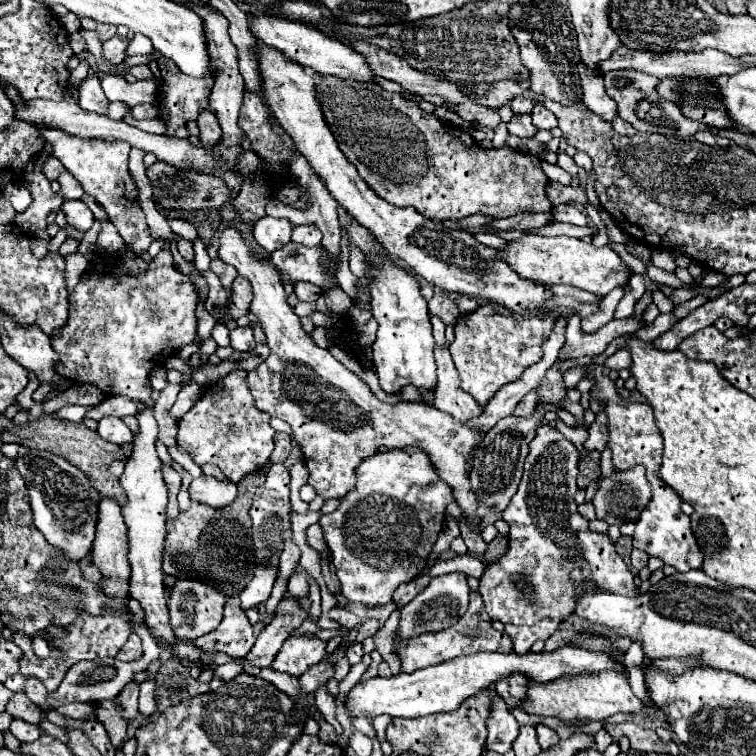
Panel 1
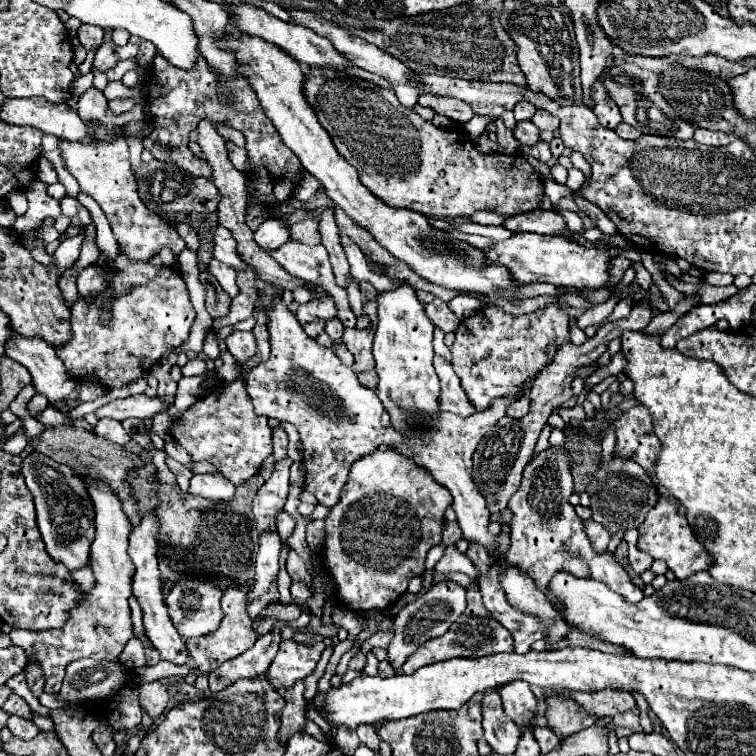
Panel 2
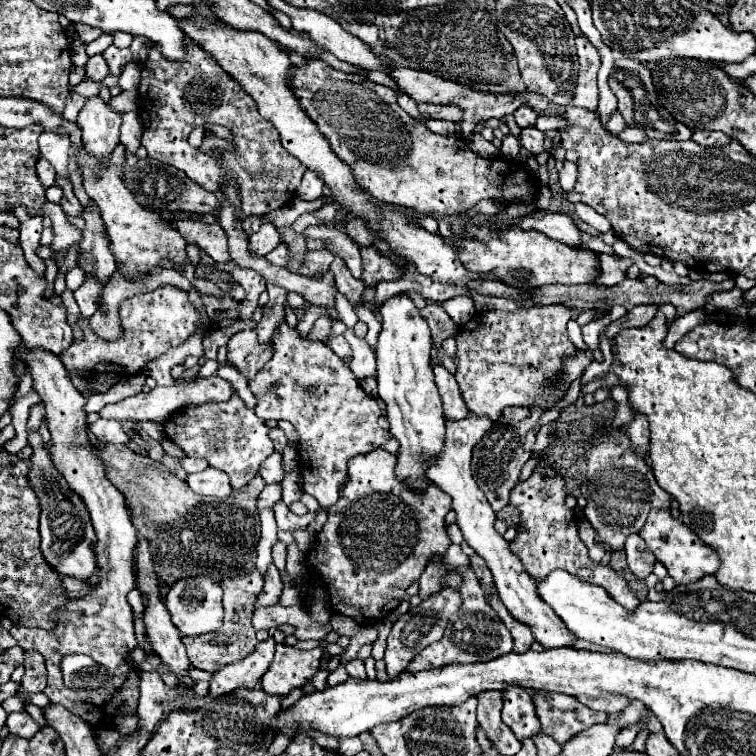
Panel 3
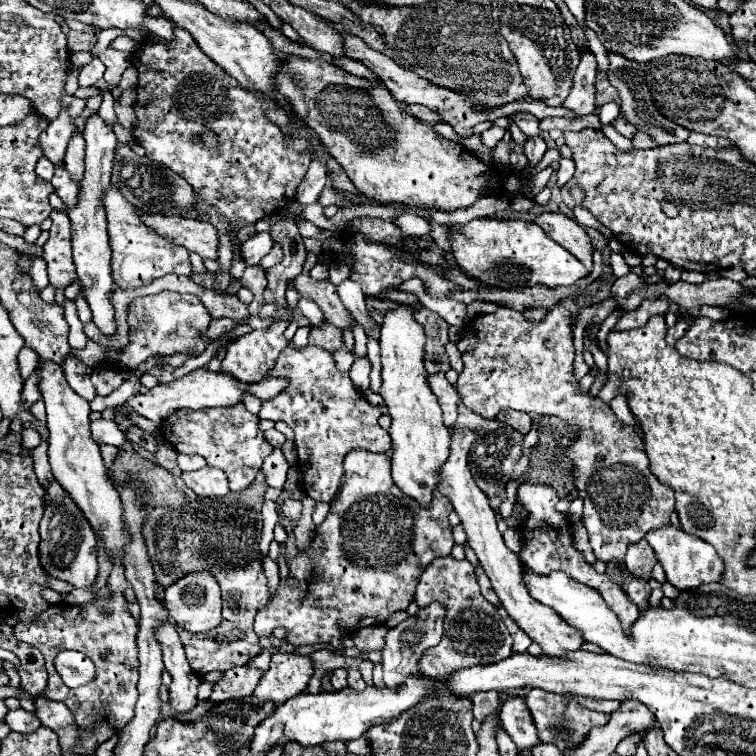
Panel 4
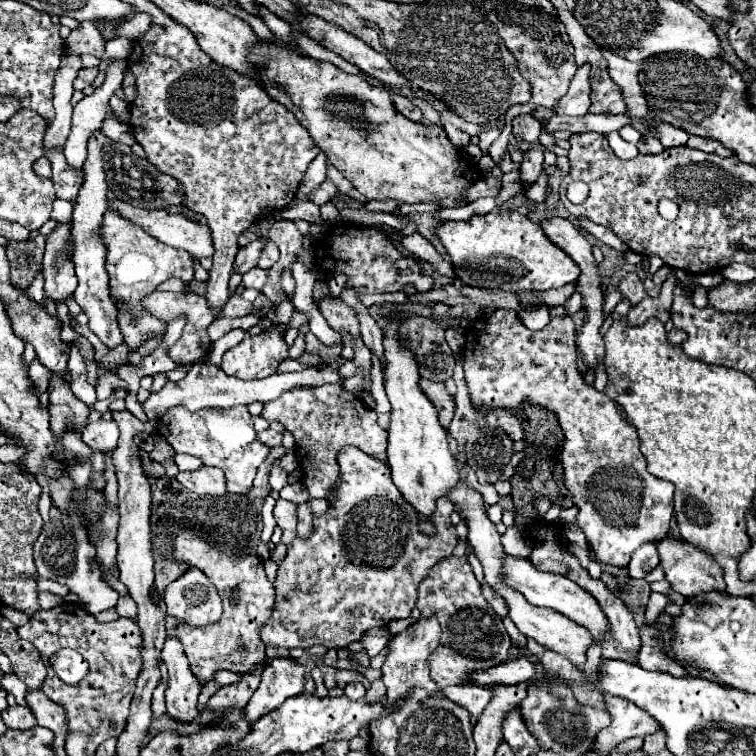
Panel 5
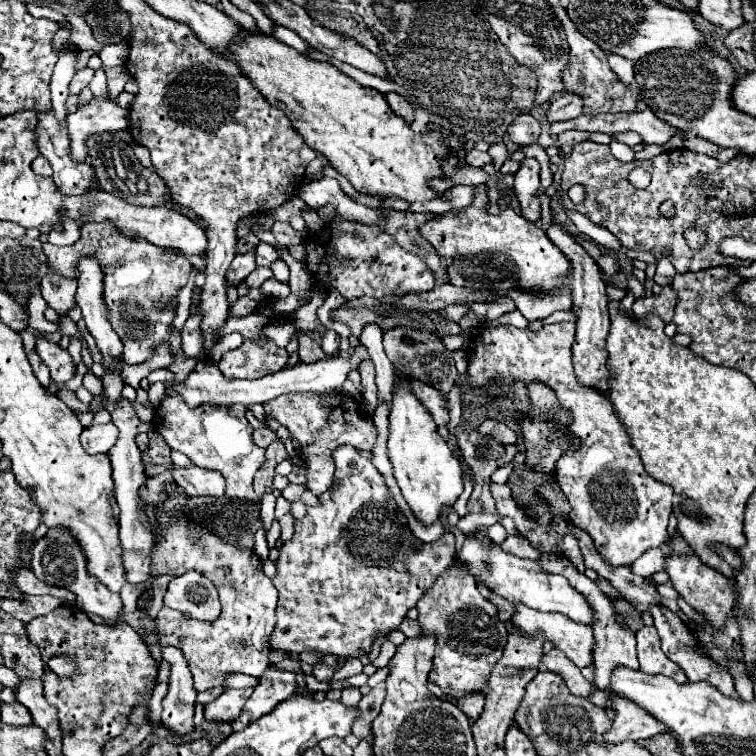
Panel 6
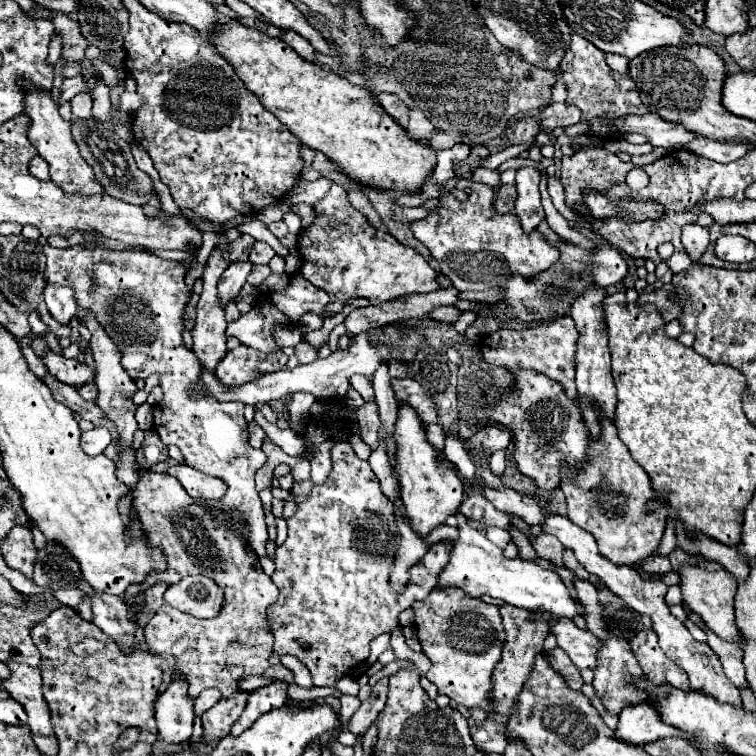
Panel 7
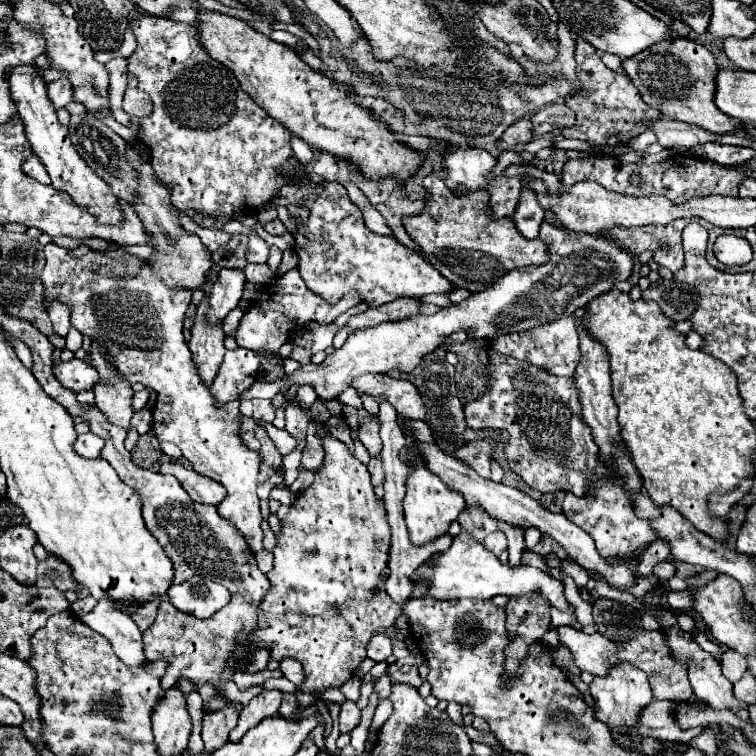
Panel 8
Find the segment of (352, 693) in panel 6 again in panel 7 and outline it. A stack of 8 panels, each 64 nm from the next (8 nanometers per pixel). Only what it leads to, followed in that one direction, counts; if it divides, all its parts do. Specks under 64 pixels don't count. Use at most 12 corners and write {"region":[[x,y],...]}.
{"region":[[342,696],[340,718],[348,726],[352,714],[358,710],[356,696]]}

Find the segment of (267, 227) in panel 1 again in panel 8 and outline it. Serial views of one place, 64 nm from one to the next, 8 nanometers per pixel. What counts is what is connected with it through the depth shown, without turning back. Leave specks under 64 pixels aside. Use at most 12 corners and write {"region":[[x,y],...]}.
{"region":[[220,270],[208,322],[222,322],[242,298],[244,272]]}

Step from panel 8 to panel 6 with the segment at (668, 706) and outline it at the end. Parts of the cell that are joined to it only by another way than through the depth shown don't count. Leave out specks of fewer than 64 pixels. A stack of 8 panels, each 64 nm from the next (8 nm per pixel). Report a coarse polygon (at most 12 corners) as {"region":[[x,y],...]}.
{"region":[[590,692],[596,706],[612,708],[616,720],[606,742],[646,740],[670,732],[628,698]]}

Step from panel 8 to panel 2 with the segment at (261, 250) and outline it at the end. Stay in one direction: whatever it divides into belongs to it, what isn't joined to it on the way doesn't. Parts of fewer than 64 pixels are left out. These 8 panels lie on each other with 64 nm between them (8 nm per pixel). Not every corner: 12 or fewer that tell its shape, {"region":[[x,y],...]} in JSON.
{"region":[[288,240],[272,258],[292,276],[320,284],[345,328],[356,326],[322,244]]}

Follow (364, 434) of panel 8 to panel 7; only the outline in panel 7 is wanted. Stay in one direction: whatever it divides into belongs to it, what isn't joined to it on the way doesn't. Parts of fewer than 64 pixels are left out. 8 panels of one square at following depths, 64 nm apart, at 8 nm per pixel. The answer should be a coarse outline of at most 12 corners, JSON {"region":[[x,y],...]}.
{"region":[[374,402],[356,408],[362,440],[376,450],[380,418]]}

